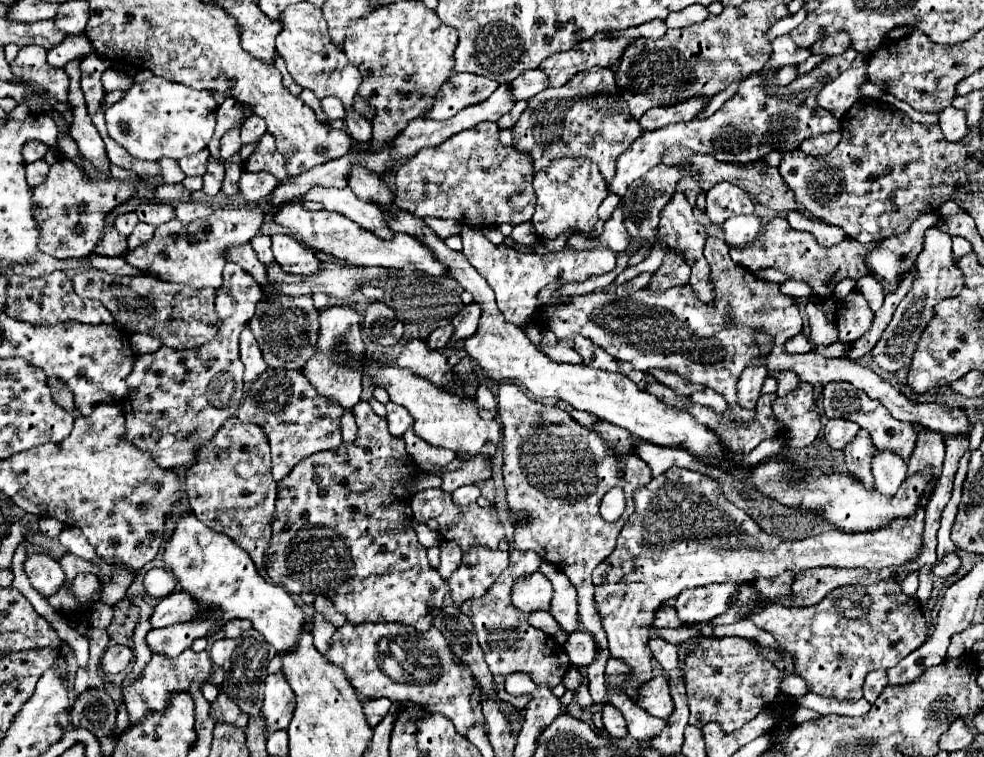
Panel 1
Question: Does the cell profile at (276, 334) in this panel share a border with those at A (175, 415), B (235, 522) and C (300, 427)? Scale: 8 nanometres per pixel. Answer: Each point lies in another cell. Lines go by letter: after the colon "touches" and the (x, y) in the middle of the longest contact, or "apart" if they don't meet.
A: touches (255, 307)
B: apart
C: touches (284, 368)

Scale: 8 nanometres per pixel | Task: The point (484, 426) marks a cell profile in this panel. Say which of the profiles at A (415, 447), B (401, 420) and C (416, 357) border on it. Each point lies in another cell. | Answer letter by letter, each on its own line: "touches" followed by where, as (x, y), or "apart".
A: touches (439, 446)
B: touches (406, 409)
C: touches (417, 375)

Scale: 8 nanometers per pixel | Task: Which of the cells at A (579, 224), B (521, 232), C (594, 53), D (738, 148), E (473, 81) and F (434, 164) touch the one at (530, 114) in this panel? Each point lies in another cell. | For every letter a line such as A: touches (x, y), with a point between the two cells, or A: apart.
A: touches (578, 157)
B: apart
C: touches (580, 72)
D: touches (623, 153)
E: apart
F: touches (529, 156)

